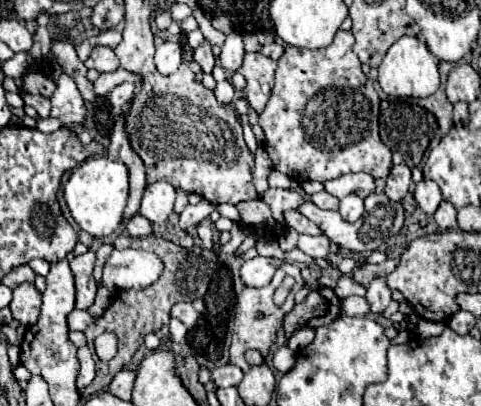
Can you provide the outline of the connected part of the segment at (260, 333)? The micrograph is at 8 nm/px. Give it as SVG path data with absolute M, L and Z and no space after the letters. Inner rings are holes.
M283 263L283 265L277 269L273 281L271 281L267 287L263 287L263 289L245 287L245 289L243 289L243 293L241 293L239 299L237 299L237 311L235 311L235 327L233 327L233 343L231 343L231 365L237 365L237 367L245 373L245 371L249 369L249 365L245 363L245 357L243 357L243 353L245 353L247 349L257 349L261 355L267 355L267 353L269 353L269 347L273 345L277 331L283 327L283 315L293 309L293 295L295 295L301 287L303 287L303 279L301 279L299 267L293 265L293 263ZM287 275L291 275L291 277L295 279L295 287L291 289L291 293L289 293L287 301L283 303L283 307L275 307L273 301L271 301L271 295L273 295L273 291L277 289L279 281L283 281L283 277L287 277Z

